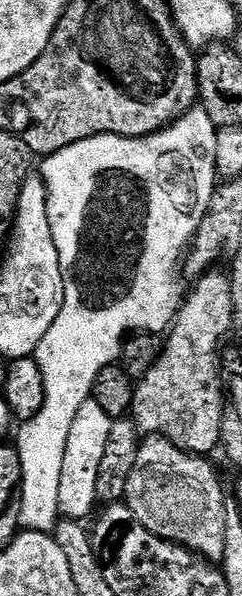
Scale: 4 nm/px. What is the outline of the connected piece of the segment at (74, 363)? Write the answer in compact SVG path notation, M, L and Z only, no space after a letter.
M196 104L191 107L182 117L175 119L166 128L160 128L155 131L150 137L144 138L122 138L116 134L95 134L92 138L85 140L77 140L73 144L69 144L65 148L61 148L55 154L48 154L42 159L43 171L41 177L45 185L47 185L47 216L49 218L49 228L51 235L55 241L57 248L57 256L61 264L61 276L63 277L63 304L59 308L57 320L53 320L53 324L45 336L39 341L39 347L35 349L33 355L36 362L39 363L41 372L43 373L43 383L45 384L45 396L41 408L35 413L32 418L26 419L22 423L23 426L19 430L19 442L17 441L17 449L19 459L21 460L21 484L19 485L19 524L23 530L36 530L42 534L51 534L55 528L57 519L60 517L59 499L61 492L61 466L64 463L65 444L68 443L69 428L73 424L73 418L77 414L77 410L83 402L92 397L95 381L97 376L107 366L118 363L120 361L123 344L125 339L132 332L146 332L148 334L162 335L164 331L170 327L175 321L175 315L179 313L181 299L185 294L185 286L179 283L178 270L181 270L181 259L184 257L185 251L190 247L191 241L195 238L197 228L203 219L199 214L189 214L189 218L185 214L161 214L153 218L153 202L149 200L149 194L153 192L153 178L155 178L154 163L151 159L158 152L167 152L167 148L173 148L171 154L175 154L175 150L187 152L187 156L191 158L191 162L195 162L193 170L195 170L195 178L197 178L197 190L199 190L199 210L205 208L211 209L211 197L217 185L217 175L215 173L215 161L217 160L217 136L215 135L217 127L213 124L213 120L209 120L209 112L205 112L202 105Z

